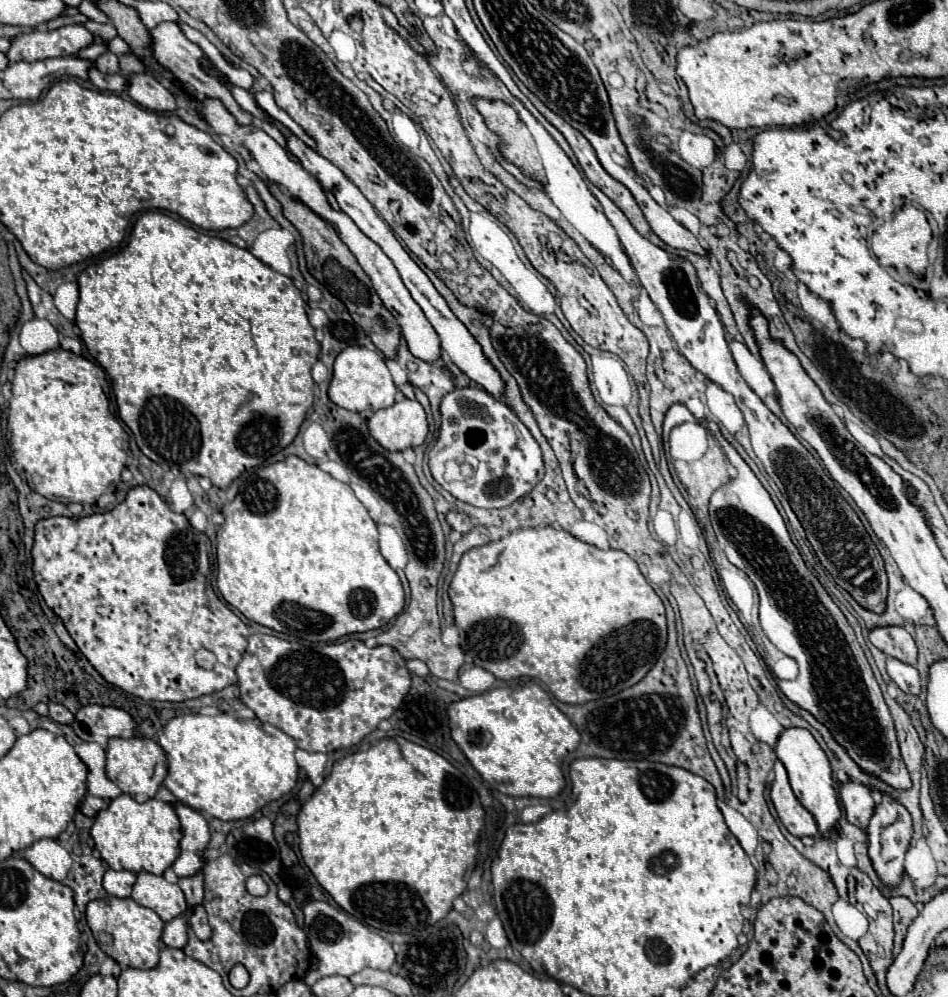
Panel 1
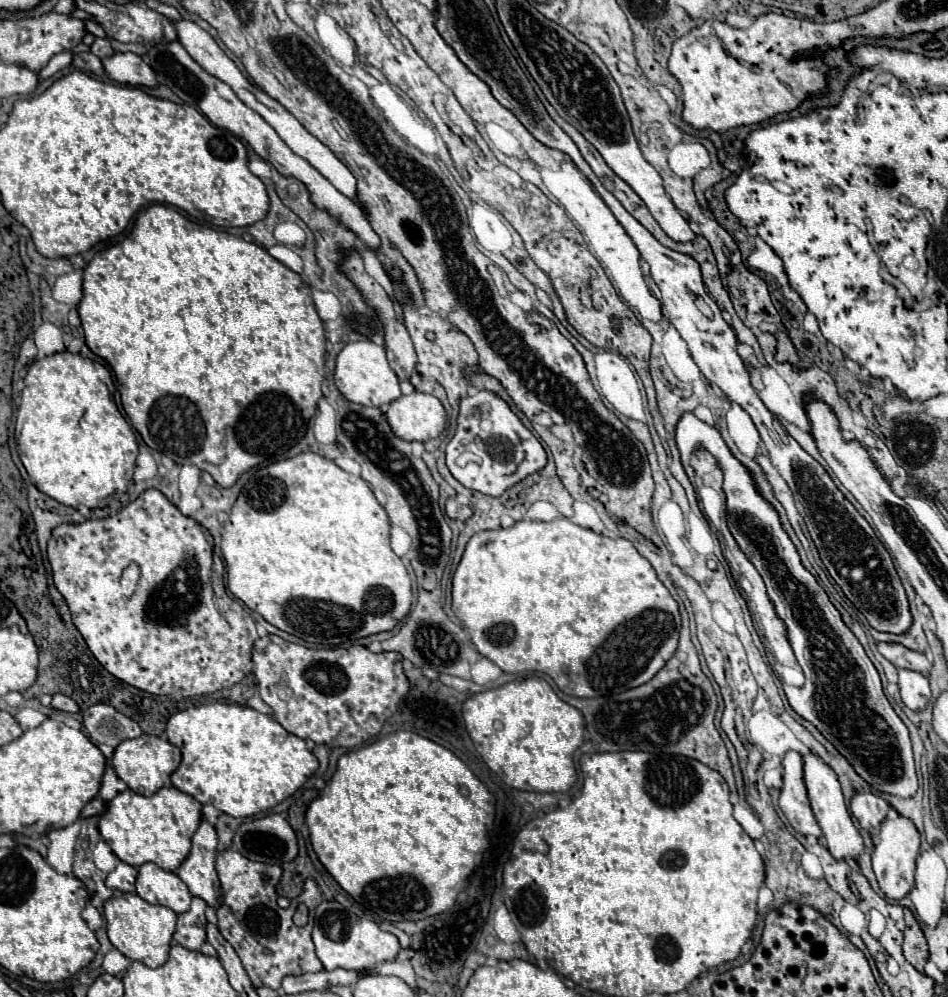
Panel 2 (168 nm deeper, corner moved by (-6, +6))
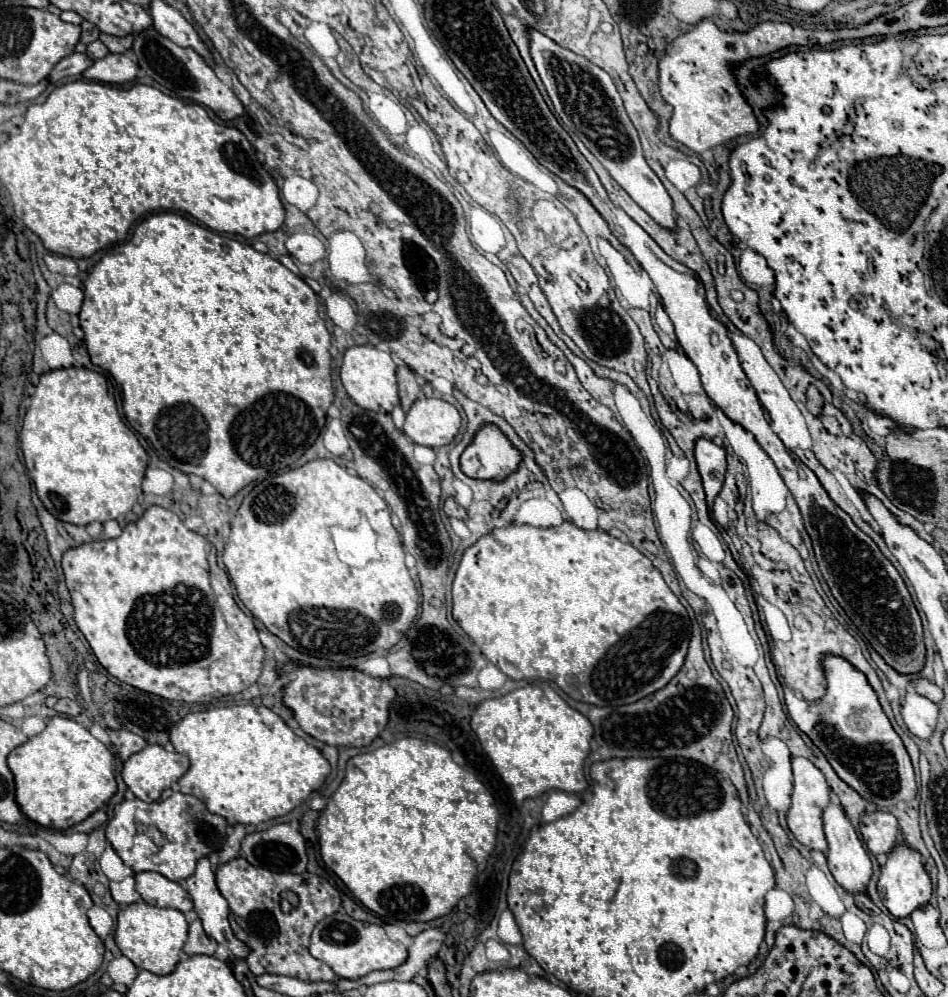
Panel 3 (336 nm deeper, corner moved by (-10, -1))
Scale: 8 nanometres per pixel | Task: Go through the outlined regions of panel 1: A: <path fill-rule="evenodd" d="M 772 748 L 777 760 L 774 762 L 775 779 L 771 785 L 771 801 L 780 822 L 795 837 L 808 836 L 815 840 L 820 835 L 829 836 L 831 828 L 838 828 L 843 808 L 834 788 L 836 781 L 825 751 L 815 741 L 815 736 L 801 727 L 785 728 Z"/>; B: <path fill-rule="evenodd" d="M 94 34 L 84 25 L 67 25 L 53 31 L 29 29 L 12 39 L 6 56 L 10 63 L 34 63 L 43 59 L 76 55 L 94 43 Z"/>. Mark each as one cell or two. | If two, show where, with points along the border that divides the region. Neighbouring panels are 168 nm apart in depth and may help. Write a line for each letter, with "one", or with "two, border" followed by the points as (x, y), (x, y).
A: two, border (777, 760), (786, 770), (792, 792), (808, 810), (821, 834)
B: one

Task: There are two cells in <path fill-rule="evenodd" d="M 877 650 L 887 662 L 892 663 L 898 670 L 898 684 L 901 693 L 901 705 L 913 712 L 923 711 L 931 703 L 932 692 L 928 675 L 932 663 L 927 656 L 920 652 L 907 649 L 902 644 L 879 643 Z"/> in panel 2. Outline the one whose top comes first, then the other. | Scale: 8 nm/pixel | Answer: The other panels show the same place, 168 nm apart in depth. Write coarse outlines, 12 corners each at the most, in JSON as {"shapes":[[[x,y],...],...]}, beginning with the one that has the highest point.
{"shapes":[[[882,642],[877,650],[897,670],[928,676],[927,656],[902,644]],[[898,670],[901,705],[913,712],[931,703],[928,676]]]}

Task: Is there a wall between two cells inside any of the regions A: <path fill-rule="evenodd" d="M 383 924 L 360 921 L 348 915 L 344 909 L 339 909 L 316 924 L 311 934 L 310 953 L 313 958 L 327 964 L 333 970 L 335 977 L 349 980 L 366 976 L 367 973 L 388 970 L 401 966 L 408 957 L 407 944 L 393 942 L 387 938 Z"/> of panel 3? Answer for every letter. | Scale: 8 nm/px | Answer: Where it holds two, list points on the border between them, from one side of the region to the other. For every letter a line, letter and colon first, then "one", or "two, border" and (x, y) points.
A: one

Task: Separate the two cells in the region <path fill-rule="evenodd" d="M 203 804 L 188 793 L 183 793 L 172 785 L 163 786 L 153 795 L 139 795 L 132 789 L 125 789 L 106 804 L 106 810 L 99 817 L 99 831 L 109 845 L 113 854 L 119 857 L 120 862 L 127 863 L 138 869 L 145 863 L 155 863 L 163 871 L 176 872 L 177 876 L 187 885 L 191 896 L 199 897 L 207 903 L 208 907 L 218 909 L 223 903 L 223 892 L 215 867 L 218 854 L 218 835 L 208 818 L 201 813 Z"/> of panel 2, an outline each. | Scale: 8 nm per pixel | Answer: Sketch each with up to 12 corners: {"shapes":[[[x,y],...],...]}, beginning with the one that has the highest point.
{"shapes":[[[172,785],[127,788],[98,827],[120,862],[177,872],[205,818]],[[205,817],[177,869],[191,896],[218,909],[218,835]]]}

